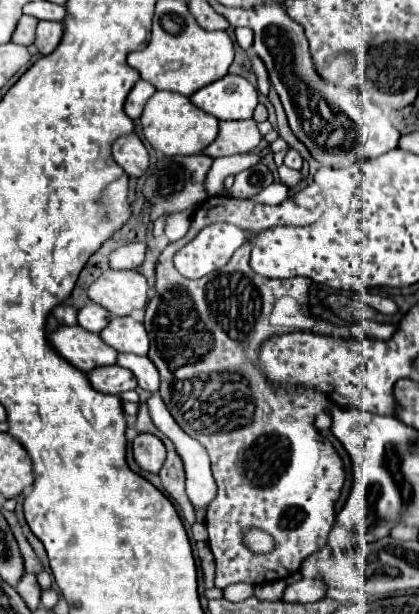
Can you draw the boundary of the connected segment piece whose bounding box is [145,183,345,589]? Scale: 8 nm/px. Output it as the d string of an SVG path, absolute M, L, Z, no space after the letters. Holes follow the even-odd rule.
M315 183L307 185L305 189L289 197L285 203L275 207L259 205L249 199L225 197L225 195L209 197L207 201L203 201L201 207L195 209L189 233L183 239L169 243L157 261L157 281L155 281L157 295L149 301L147 315L145 315L145 329L151 339L149 359L159 369L161 375L159 393L161 399L165 399L169 413L187 435L197 439L207 449L211 457L211 471L217 481L217 497L211 501L207 509L205 527L209 531L209 547L217 563L215 587L219 589L231 583L263 585L275 579L285 579L295 571L299 571L301 561L307 555L319 551L329 539L329 533L335 523L335 501L341 495L341 487L345 483L345 471L337 451L315 429L317 413L329 411L331 403L323 395L303 389L301 393L297 393L297 413L295 413L297 417L293 417L295 395L281 393L277 397L255 369L257 347L273 333L287 333L287 327L275 327L269 323L271 295L275 299L281 295L291 295L299 303L307 303L311 279L297 277L285 281L265 281L265 277L259 277L249 267L249 253L253 247L251 243L241 245L235 257L231 257L231 261L223 267L223 271L197 281L179 275L179 271L173 265L173 255L191 239L195 239L203 227L211 223L227 221L241 227L247 233L261 233L275 225L311 225L321 217L323 211L325 211L325 195ZM247 529L261 529L269 533L275 541L275 549L269 553L253 553L243 543L243 533Z

